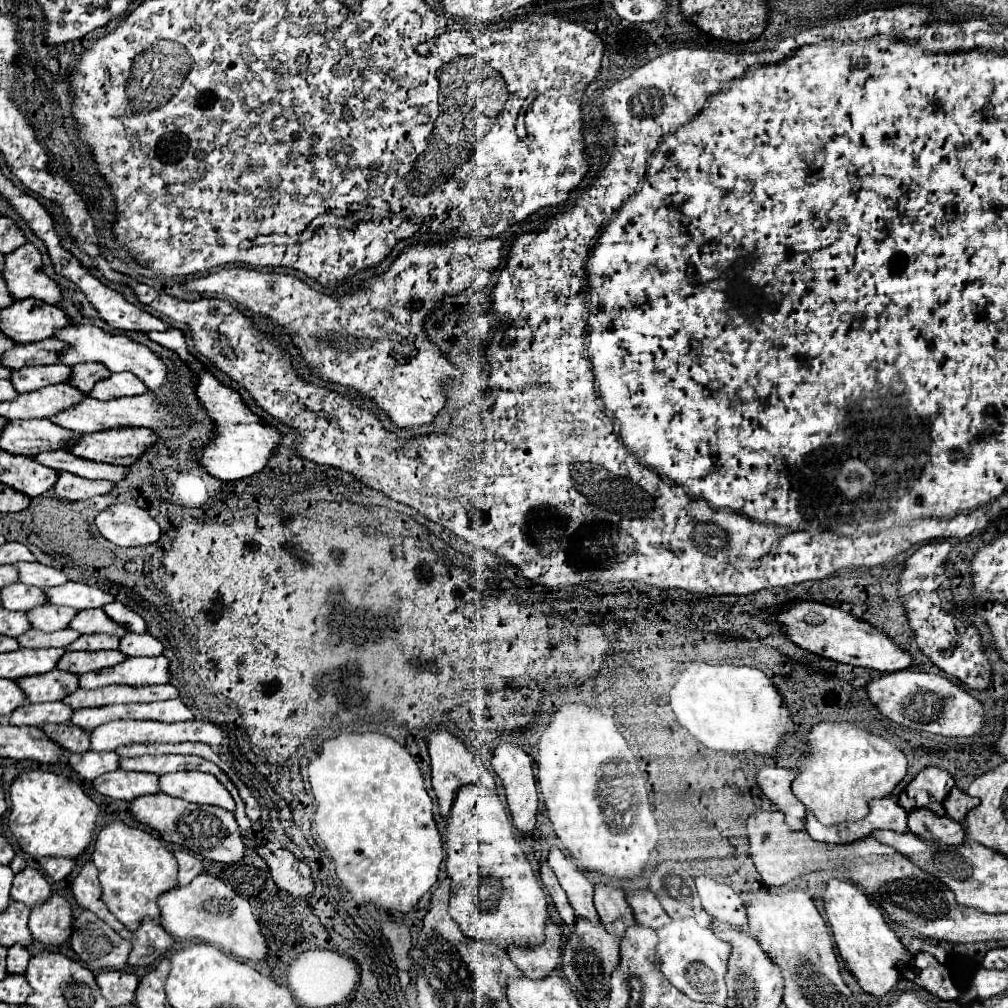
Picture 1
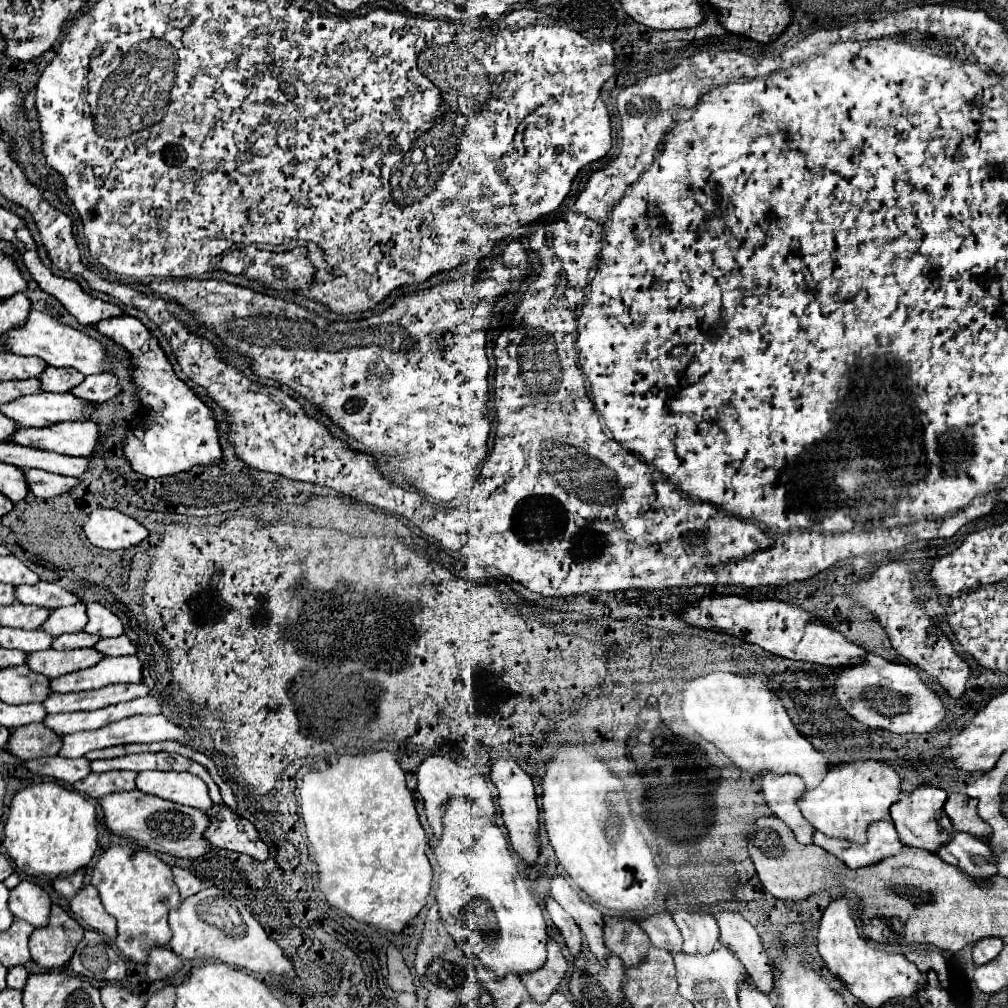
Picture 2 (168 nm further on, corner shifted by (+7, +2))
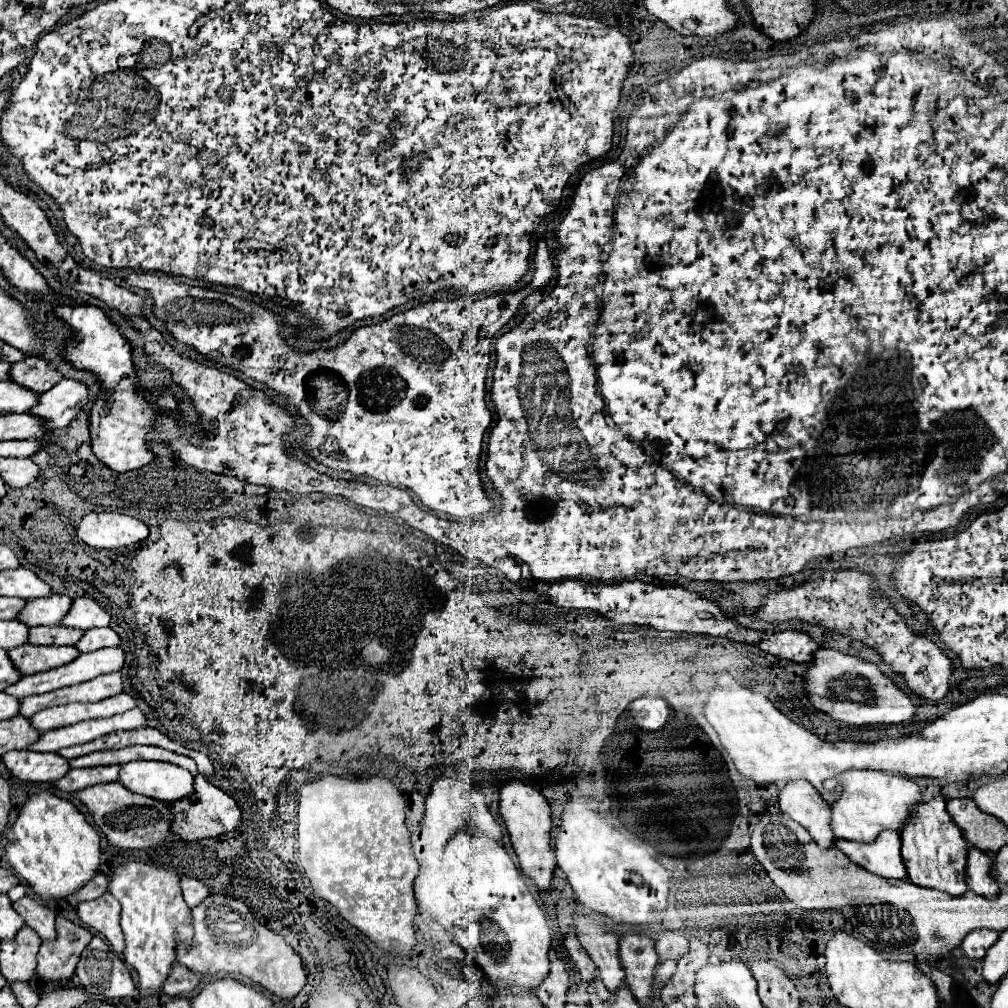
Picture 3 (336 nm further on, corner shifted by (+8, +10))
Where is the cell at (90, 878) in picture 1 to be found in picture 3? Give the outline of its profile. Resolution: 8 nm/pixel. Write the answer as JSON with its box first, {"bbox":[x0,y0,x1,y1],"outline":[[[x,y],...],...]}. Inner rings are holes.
{"bbox":[77,894,125,954],"outline":[[[105,894],[91,902],[81,902],[77,906],[77,916],[81,924],[101,934],[117,954],[121,954],[125,948],[123,932],[119,926],[119,914],[121,914],[121,904],[111,894]]]}

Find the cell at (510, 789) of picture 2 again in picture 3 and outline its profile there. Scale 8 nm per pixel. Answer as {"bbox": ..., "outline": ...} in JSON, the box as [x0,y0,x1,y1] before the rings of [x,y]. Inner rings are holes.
{"bbox":[499,780,557,892],"outline":[[[509,780],[501,790],[499,812],[507,826],[507,832],[511,836],[511,844],[519,858],[519,866],[521,866],[523,874],[529,876],[541,892],[551,890],[551,878],[553,878],[553,870],[557,868],[557,862],[555,862],[555,852],[551,848],[553,820],[551,820],[549,802],[541,796],[541,792],[537,788],[525,784],[521,780]]]}

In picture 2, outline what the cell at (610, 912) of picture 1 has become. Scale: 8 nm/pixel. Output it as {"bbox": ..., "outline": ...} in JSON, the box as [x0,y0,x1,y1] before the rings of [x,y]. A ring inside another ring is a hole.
{"bbox":[604,918,650,966],"outline":[[[604,918],[604,944],[606,948],[620,956],[626,966],[636,966],[644,960],[650,940],[630,918]]]}

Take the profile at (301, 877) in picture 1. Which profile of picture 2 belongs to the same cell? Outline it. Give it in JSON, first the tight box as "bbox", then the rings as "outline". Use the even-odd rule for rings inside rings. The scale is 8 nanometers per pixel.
{"bbox":[204,804,270,862],"outline":[[[214,804],[208,810],[208,816],[212,818],[212,824],[204,832],[204,838],[212,846],[242,852],[260,862],[266,862],[266,858],[270,858],[270,850],[264,842],[258,842],[260,840],[258,830],[254,828],[252,822],[240,818],[228,806],[218,806],[218,804]]]}

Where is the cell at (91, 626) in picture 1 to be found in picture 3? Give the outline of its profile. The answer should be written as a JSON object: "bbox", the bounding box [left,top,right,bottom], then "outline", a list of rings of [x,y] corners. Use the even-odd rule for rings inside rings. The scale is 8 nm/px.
{"bbox":[17,594,71,626],"outline":[[[51,594],[45,598],[27,600],[23,612],[19,612],[17,620],[23,620],[27,626],[55,626],[71,608],[71,598],[61,594]]]}

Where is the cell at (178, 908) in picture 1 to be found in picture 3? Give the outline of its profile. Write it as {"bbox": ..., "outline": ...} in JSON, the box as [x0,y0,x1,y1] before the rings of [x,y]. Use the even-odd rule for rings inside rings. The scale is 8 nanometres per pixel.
{"bbox":[177,894,307,1002],"outline":[[[211,894],[197,908],[193,908],[193,926],[195,926],[195,946],[179,944],[179,950],[177,950],[179,954],[177,962],[183,964],[185,968],[191,968],[191,972],[199,976],[211,976],[211,978],[231,976],[235,980],[243,980],[243,982],[261,986],[263,990],[277,996],[281,1002],[293,1000],[307,984],[307,974],[305,974],[299,954],[279,934],[261,926],[243,902],[223,896],[223,894]]]}

